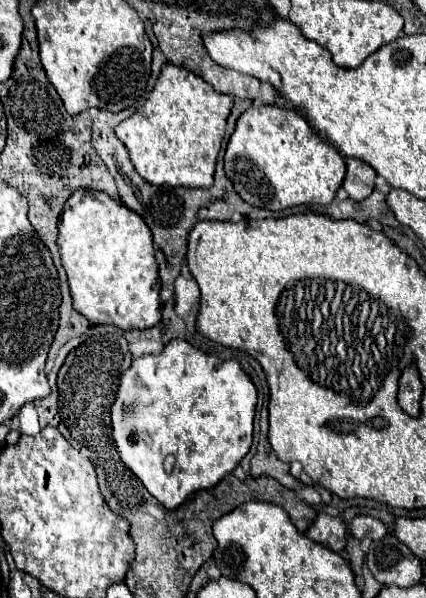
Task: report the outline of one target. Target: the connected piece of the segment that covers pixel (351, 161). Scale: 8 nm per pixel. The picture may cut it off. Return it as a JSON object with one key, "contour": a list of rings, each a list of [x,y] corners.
{"contour":[[[346,158],[346,178],[342,186],[354,202],[362,202],[372,194],[374,180],[376,172],[372,170],[372,166],[356,158]]]}

